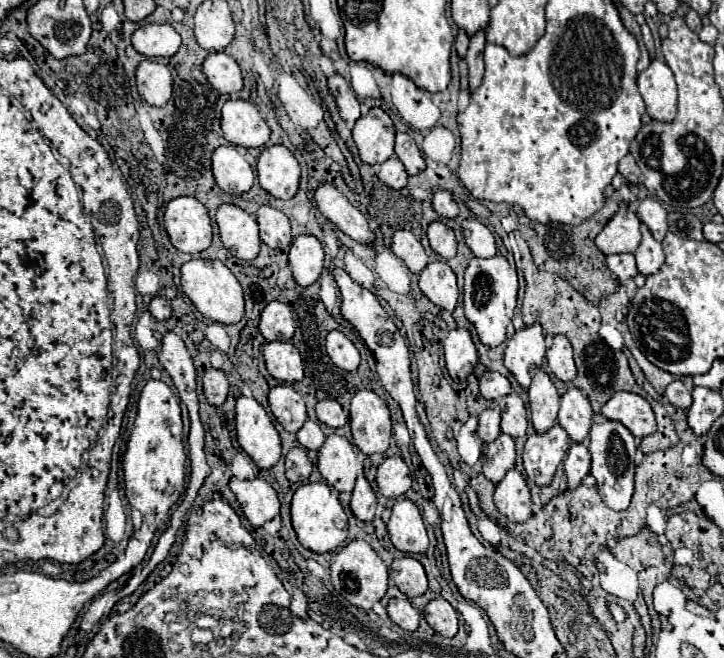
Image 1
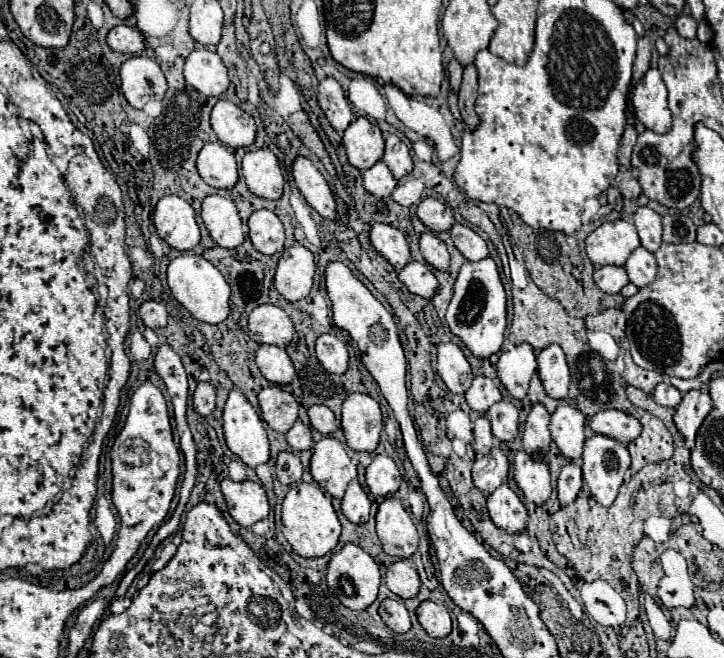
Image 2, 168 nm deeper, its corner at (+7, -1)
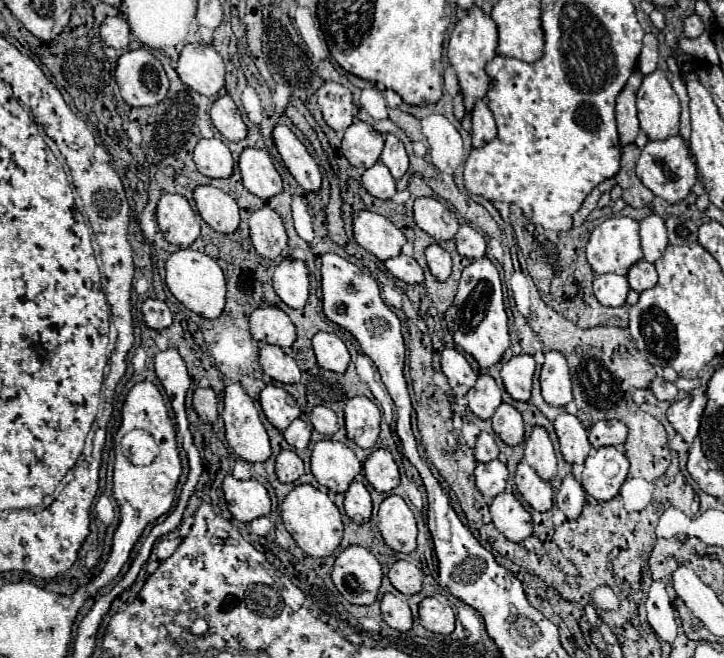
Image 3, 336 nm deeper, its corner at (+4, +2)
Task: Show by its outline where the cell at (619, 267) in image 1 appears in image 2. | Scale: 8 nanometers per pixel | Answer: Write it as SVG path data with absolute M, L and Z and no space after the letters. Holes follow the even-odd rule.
M600 266L594 270L594 282L606 294L618 294L628 284L628 276L622 266Z

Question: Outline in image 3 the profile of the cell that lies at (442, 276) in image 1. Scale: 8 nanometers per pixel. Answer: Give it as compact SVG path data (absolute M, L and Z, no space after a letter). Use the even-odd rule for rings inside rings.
M399 255L395 259L387 259L385 261L385 267L391 271L393 277L405 281L405 283L411 283L411 285L421 285L425 279L423 279L423 269L419 267L419 263L413 259L413 257L407 257L407 255Z

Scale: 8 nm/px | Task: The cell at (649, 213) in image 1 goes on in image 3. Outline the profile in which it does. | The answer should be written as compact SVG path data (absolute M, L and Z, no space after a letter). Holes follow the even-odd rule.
M651 213L645 219L639 221L641 225L641 247L643 247L643 255L647 261L655 263L661 253L667 247L667 229L665 229L665 221L657 215Z

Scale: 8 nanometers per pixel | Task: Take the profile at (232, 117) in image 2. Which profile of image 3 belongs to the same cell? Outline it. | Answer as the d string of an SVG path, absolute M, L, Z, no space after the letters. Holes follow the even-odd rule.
M221 95L215 99L211 107L211 121L227 141L241 141L247 137L247 125L229 95Z

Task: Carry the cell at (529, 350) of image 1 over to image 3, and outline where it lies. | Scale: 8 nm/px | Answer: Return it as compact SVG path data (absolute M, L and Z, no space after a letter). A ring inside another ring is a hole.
M513 355L501 369L501 379L505 383L507 393L515 401L529 401L531 395L531 379L535 373L533 355Z

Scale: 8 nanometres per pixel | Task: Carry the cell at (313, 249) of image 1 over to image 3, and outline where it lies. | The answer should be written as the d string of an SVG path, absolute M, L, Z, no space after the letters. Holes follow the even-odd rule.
M283 259L273 273L273 289L289 307L303 307L309 295L309 271L305 261Z

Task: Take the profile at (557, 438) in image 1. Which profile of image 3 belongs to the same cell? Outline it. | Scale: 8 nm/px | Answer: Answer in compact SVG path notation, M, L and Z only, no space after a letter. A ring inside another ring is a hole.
M525 461L517 465L515 473L515 485L523 499L535 509L535 511L549 511L553 503L553 485L551 481L537 475L535 469L531 469Z

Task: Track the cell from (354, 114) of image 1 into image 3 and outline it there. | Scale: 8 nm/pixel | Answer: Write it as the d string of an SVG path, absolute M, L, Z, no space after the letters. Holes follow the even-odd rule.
M333 81L323 83L317 91L317 105L323 113L325 123L337 133L343 133L351 125L355 105L351 101L351 91L345 85Z

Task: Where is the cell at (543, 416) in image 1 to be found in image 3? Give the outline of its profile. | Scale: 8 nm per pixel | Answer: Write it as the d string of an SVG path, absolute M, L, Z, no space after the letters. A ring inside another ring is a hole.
M533 427L527 443L525 443L525 457L523 457L543 479L553 479L557 475L557 459L555 449L549 439L545 427Z

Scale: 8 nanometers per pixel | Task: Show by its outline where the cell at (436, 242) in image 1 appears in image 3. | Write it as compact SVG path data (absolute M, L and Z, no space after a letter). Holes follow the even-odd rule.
M439 243L429 245L425 249L425 257L427 257L427 265L429 265L433 277L443 281L443 279L447 279L451 275L451 257Z

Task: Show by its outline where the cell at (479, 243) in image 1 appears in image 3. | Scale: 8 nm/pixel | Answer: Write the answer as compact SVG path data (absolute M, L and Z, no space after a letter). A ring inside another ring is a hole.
M461 225L457 235L455 235L455 241L457 241L459 255L469 257L469 259L481 259L481 257L485 257L485 239L471 225Z

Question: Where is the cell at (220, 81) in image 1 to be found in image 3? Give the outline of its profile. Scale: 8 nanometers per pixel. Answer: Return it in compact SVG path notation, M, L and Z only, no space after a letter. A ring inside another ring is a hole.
M211 45L183 47L177 63L177 75L193 91L215 97L225 85L225 63Z

